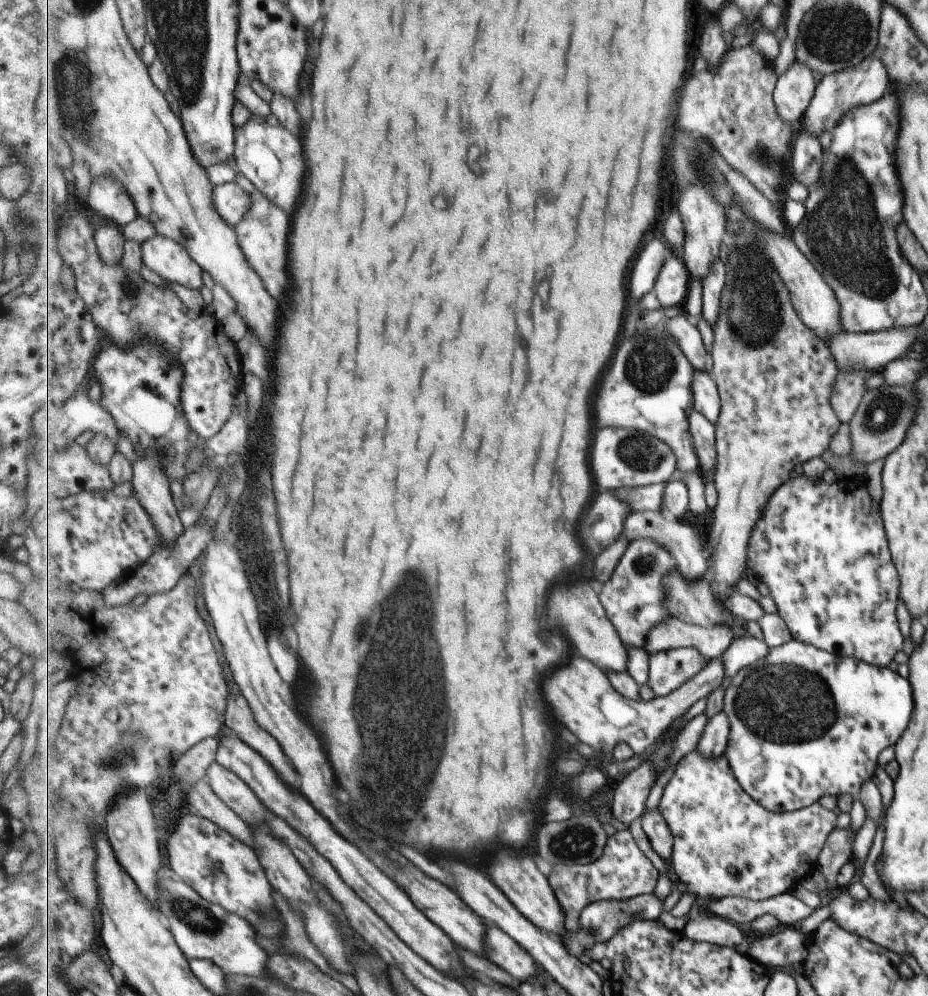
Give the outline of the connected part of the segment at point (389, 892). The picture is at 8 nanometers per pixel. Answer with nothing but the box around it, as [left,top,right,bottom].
[217,734,458,972]

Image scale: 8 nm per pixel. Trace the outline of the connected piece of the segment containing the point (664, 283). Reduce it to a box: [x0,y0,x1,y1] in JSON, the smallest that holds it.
[654,253,691,308]

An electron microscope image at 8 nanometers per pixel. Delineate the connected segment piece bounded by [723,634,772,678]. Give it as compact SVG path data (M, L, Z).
M744 634L743 637L736 637L723 656L727 666L727 676L734 678L741 670L748 668L757 660L766 658L771 650L771 646L765 640L755 636Z

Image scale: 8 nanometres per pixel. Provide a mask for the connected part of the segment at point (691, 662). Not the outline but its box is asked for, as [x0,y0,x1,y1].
[649,648,710,697]

